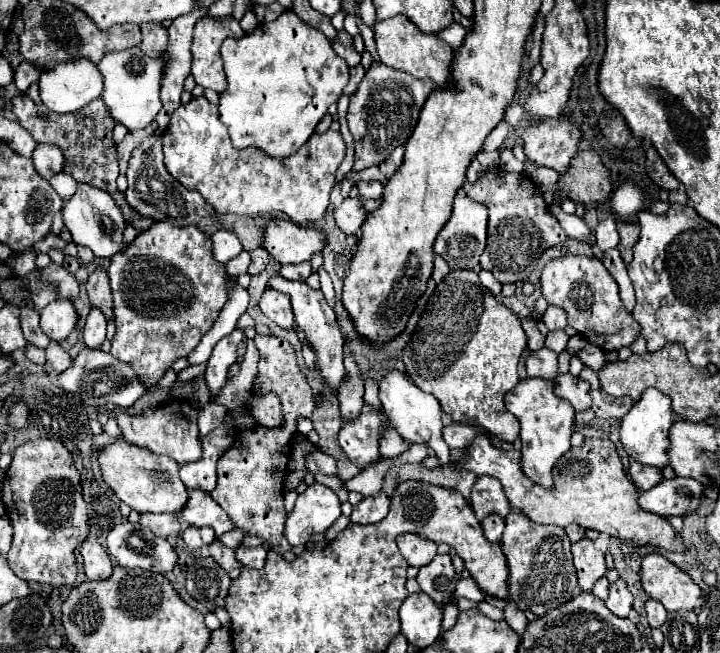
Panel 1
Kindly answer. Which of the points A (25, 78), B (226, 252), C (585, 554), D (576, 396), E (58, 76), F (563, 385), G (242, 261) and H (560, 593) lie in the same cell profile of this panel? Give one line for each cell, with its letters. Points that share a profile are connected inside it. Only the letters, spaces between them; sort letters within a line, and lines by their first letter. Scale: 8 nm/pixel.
A
B
C
D F
E
G
H

